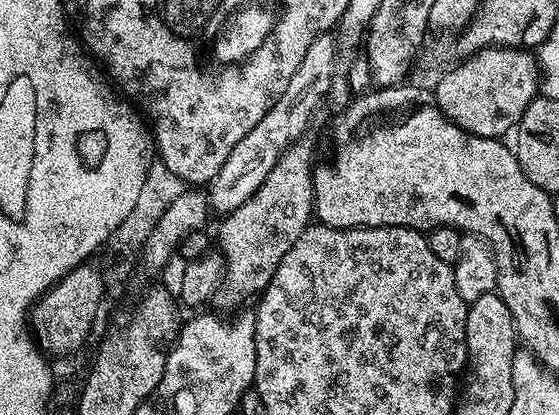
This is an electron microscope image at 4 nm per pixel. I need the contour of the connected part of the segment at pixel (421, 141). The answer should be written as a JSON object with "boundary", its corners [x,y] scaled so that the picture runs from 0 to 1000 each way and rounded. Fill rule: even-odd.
{"boundary":[[[748,270],[748,280],[741,280],[741,289],[733,289],[733,299],[719,299],[719,308],[683,308],[683,318],[669,318],[669,328],[655,328],[655,337],[640,337],[640,347],[633,347],[633,357],[626,357],[626,366],[619,366],[619,376],[612,376],[612,395],[605,395],[605,405],[597,405],[597,414],[576,414],[569,402],[560,407],[560,518],[590,549],[746,549],[762,554],[771,545],[796,545],[818,549],[828,564],[857,569],[862,578],[871,578],[877,569],[912,569],[912,549],[905,549],[905,540],[898,540],[898,530],[905,530],[905,520],[912,520],[912,482],[905,482],[905,463],[898,463],[898,453],[905,453],[905,434],[912,434],[912,414],[905,414],[905,395],[919,395],[927,381],[912,386],[912,376],[905,376],[905,366],[898,366],[898,352],[891,357],[893,347],[900,342],[896,335],[887,333],[880,347],[869,347],[873,333],[857,328],[852,337],[841,337],[844,325],[843,318],[816,306],[792,272],[776,280],[776,270]],[[884,511],[891,511],[891,520],[898,520],[898,530],[891,530],[891,540],[884,540]]]}

